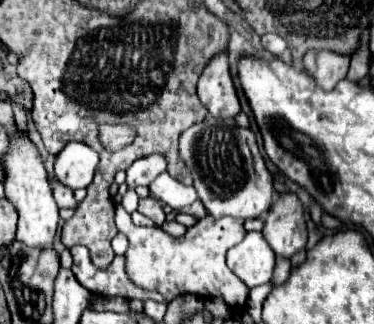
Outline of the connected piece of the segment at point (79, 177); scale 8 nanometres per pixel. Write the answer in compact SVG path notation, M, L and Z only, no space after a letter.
M72 140L56 156L56 162L54 162L56 178L62 184L70 186L72 190L88 188L88 184L94 178L98 162L100 162L100 156L98 156L96 150L92 150L84 142Z

